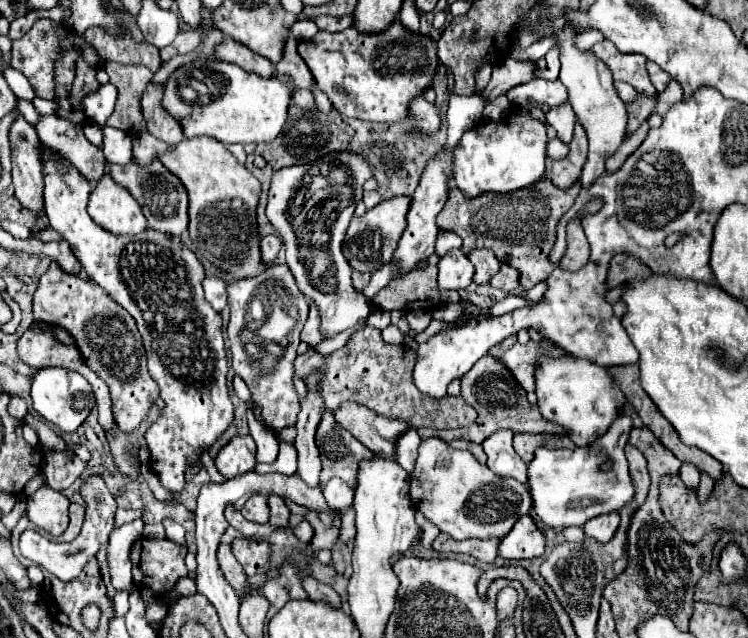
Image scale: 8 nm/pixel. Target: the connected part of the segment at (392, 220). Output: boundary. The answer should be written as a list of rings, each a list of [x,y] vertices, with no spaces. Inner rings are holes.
[[[393,198],[383,200],[375,208],[367,210],[363,216],[353,216],[351,224],[345,232],[343,240],[343,256],[347,258],[349,266],[357,272],[377,272],[383,264],[387,264],[397,248],[397,238],[401,238],[405,230],[405,214],[409,212],[409,198]]]

